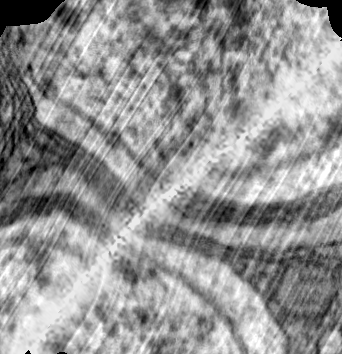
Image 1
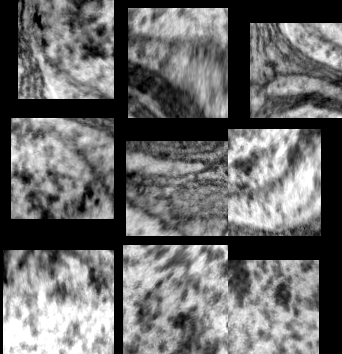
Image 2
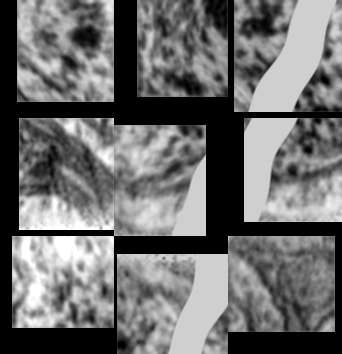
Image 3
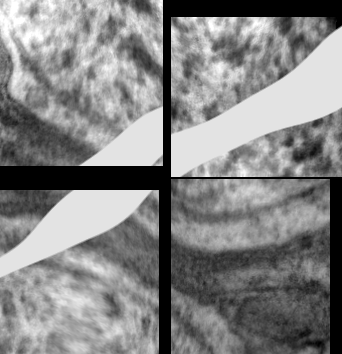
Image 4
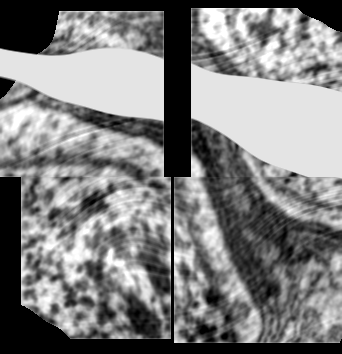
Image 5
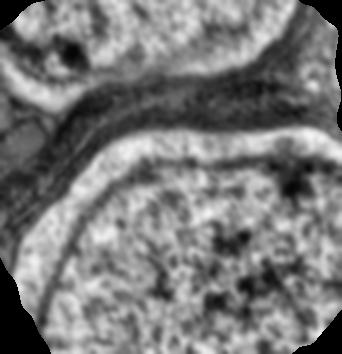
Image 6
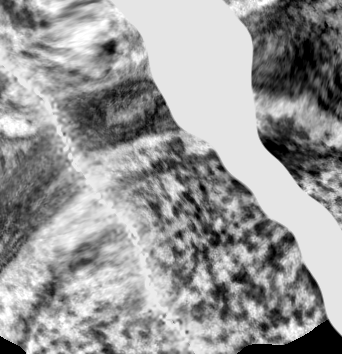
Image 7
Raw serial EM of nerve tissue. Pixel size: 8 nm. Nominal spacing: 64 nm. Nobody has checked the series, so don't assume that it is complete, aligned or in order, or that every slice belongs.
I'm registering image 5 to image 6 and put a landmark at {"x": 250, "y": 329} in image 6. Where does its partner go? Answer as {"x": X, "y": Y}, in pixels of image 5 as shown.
{"x": 95, "y": 319}

